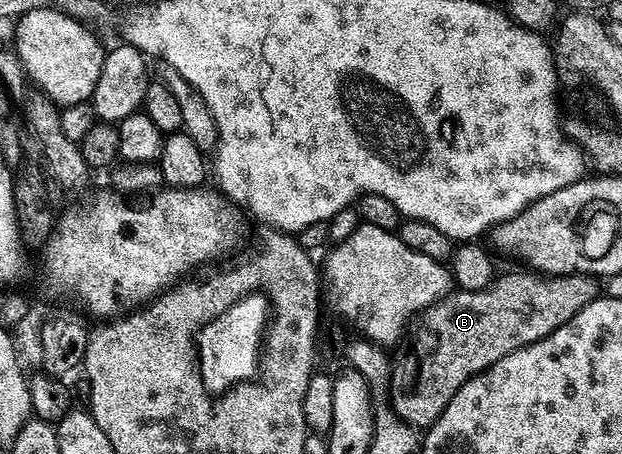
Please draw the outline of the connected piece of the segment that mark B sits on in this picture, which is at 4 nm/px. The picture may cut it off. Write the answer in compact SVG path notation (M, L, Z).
M527 269L519 270L523 271L500 274L495 282L480 291L456 290L448 293L422 312L418 320L419 328L415 331L415 363L419 366L419 372L415 375L415 388L400 399L398 396L393 403L395 411L412 427L430 427L437 421L445 405L449 405L453 393L457 393L457 389L461 389L465 381L481 374L486 367L492 367L494 363L501 361L501 357L553 333L553 329L565 325L565 321L569 321L573 313L585 309L585 305L589 305L601 295L600 280L591 274L545 275L532 273Z

